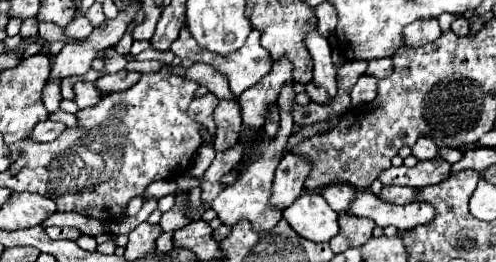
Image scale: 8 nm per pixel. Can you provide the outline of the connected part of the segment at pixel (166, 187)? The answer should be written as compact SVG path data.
M167 179L167 181L155 181L155 183L151 183L147 193L143 197L149 199L151 195L155 195L157 199L161 199L163 195L169 195L169 193L177 193L177 185L175 185L175 181Z

